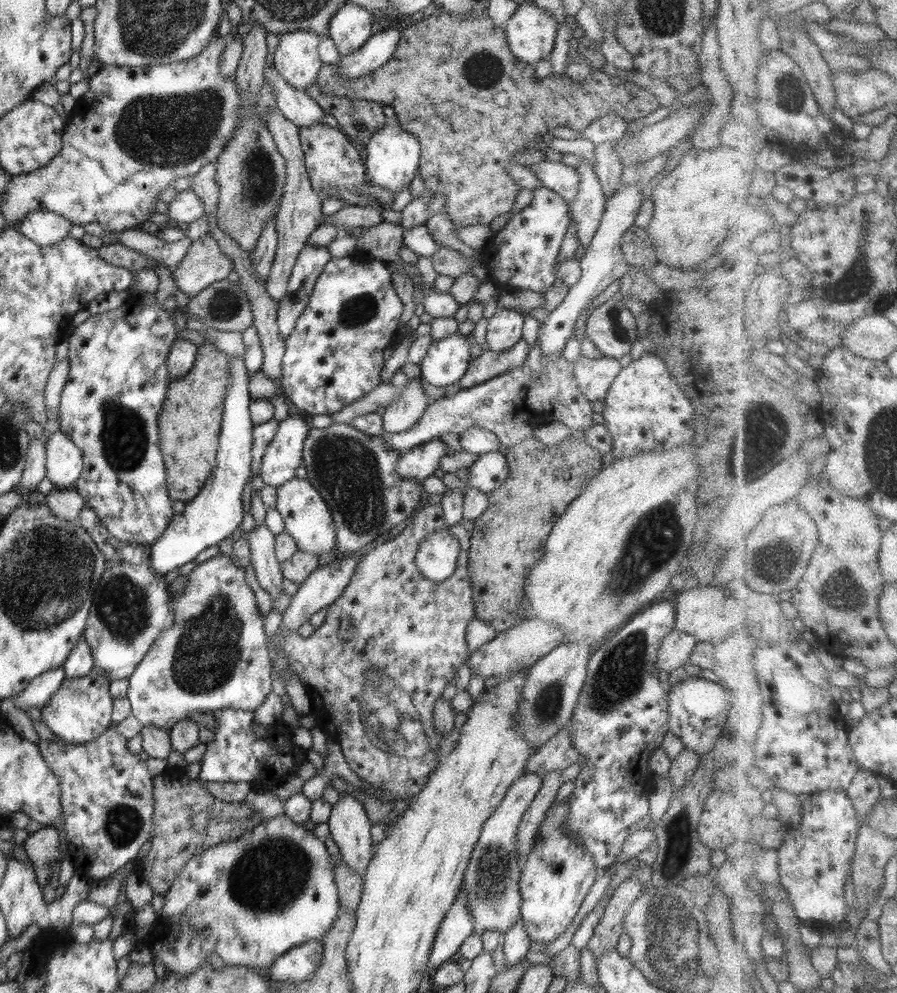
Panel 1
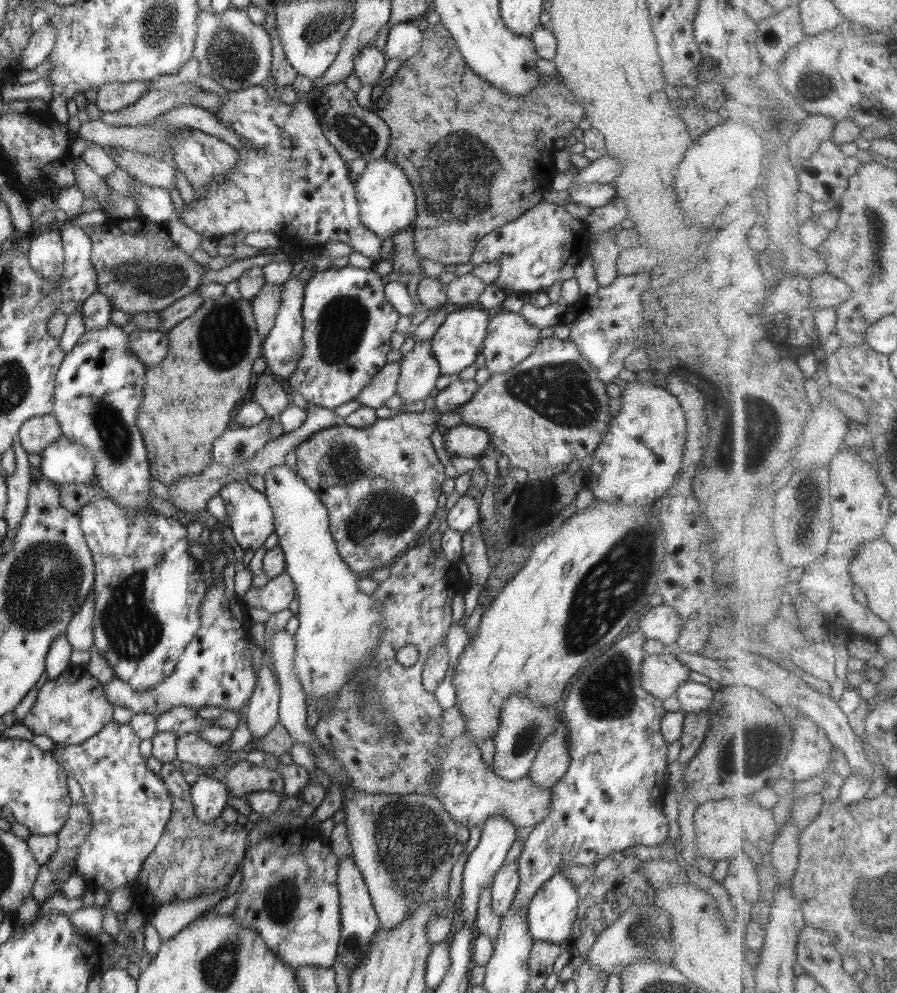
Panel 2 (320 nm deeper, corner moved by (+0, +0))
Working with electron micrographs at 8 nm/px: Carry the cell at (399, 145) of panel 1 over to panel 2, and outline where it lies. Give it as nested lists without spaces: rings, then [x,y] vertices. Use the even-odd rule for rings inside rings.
[[[384,157],[368,162],[355,183],[360,222],[382,241],[386,238],[393,238],[397,232],[412,226],[415,221],[417,208],[414,189],[408,176],[397,164]]]

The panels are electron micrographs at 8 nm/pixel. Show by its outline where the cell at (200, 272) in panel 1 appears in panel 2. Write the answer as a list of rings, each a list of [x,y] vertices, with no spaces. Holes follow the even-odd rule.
[[[142,216],[105,222],[97,227],[84,226],[82,229],[92,241],[90,262],[96,273],[96,290],[108,298],[114,309],[130,315],[168,308],[174,301],[197,290],[202,275],[209,269],[178,248],[164,225],[148,221]]]

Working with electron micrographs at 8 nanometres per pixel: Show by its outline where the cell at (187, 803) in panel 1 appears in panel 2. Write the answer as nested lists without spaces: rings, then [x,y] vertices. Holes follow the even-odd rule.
[[[163,763],[157,775],[170,791],[173,811],[156,848],[141,866],[138,884],[150,892],[152,900],[158,904],[188,900],[224,890],[245,857],[249,832],[244,825],[225,823],[221,816],[212,822],[200,822],[194,814],[191,784],[186,782],[175,763]]]

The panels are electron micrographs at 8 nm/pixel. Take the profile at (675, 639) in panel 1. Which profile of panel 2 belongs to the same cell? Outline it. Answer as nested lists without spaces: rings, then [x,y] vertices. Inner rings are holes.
[[[661,652],[644,656],[640,672],[641,687],[663,701],[674,696],[677,688],[688,681],[691,670],[673,654]]]

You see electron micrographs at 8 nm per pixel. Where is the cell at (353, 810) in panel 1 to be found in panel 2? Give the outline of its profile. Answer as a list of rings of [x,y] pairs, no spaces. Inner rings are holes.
[[[340,857],[337,887],[339,890],[340,914],[341,914],[341,940],[338,948],[338,956],[348,972],[356,969],[370,949],[370,943],[379,928],[379,918],[371,903],[364,877],[354,864],[353,858]]]

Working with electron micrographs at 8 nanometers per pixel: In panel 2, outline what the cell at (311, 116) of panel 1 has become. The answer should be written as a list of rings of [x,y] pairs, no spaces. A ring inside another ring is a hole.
[[[230,7],[222,14],[198,12],[196,22],[196,44],[193,58],[198,60],[199,74],[224,86],[226,90],[237,91],[266,82],[271,72],[272,45],[269,32],[261,24],[252,23],[246,9]]]

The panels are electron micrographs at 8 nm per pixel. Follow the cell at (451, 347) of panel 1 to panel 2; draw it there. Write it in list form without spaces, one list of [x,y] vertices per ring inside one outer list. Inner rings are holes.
[[[457,307],[455,311],[446,315],[442,326],[432,337],[433,353],[439,360],[442,375],[449,374],[454,378],[462,370],[474,364],[478,355],[481,354],[491,317],[492,314],[488,314],[484,310],[470,307]]]

